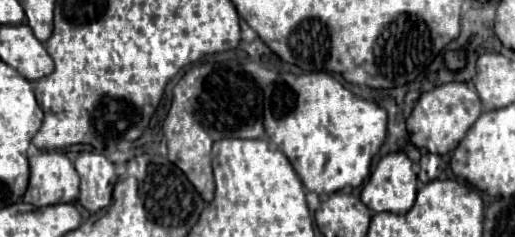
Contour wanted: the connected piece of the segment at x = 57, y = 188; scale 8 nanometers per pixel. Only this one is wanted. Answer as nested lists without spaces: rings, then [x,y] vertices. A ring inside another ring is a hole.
[[[50,150],[29,157],[31,179],[23,195],[25,203],[47,207],[55,203],[73,203],[79,195],[79,175],[66,153]]]

